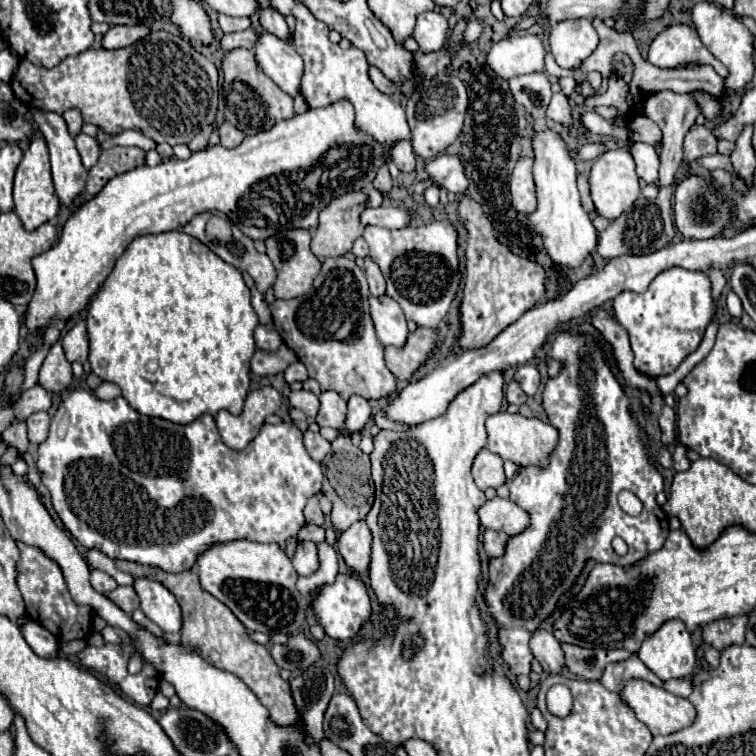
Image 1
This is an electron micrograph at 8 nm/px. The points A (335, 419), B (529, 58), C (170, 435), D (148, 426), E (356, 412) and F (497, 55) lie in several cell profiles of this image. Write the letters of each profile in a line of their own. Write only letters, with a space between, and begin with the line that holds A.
A
B F
C D
E

